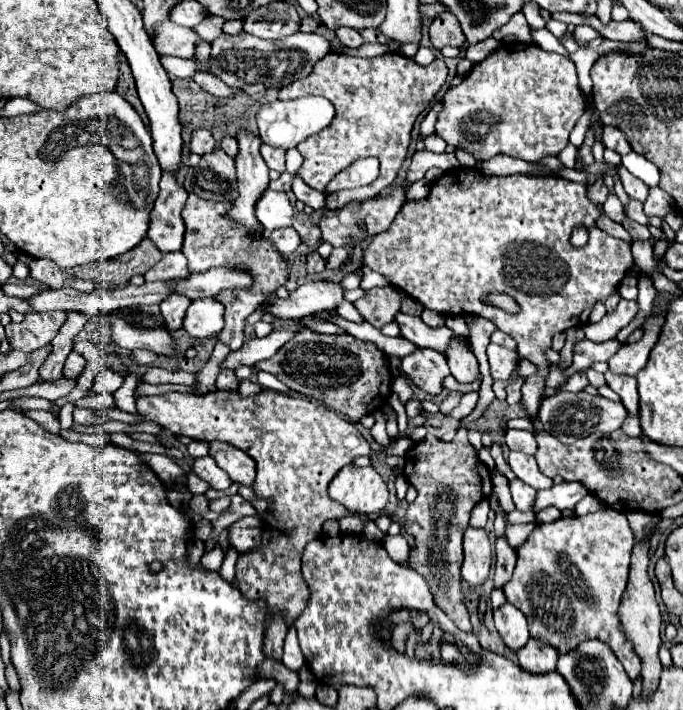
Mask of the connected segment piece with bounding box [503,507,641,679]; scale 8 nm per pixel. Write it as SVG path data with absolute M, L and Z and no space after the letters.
M603 507L585 517L561 517L553 523L543 523L529 535L529 539L521 547L517 547L517 567L511 581L503 585L505 597L527 617L531 637L553 645L559 653L571 651L583 639L601 639L605 643L611 643L609 647L623 663L627 675L635 679L641 671L641 659L635 655L631 643L623 635L617 617L619 599L629 575L629 555L635 543L637 537L631 531L625 513L611 507Z

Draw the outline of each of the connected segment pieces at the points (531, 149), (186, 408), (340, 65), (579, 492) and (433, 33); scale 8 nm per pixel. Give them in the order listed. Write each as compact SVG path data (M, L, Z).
M507 43L443 95L435 133L449 145L471 153L479 163L499 153L537 163L567 147L569 133L583 111L571 59L547 53L535 43Z
M263 389L261 395L257 397L241 397L237 391L213 391L205 395L195 395L195 393L165 393L165 395L155 395L155 397L137 397L137 413L153 423L159 423L161 427L169 429L175 435L187 435L193 440L199 441L221 441L229 443L247 455L251 455L257 463L257 479L255 479L255 493L257 497L267 497L271 499L271 511L275 511L275 519L265 523L265 533L263 541L259 547L255 547L249 553L239 555L237 561L237 583L243 587L243 593L247 599L257 599L263 597L267 599L269 613L271 611L283 611L287 625L291 625L301 611L305 609L307 603L307 585L303 583L301 577L301 553L307 541L315 539L315 535L321 533L321 525L327 519L341 519L351 515L349 511L343 509L343 505L335 503L329 493L327 485L335 477L335 473L353 463L355 457L365 455L369 457L371 447L367 439L357 431L355 423L343 419L339 413L333 409L327 409L323 405L315 405L309 399L302 396L289 396L277 391Z
M333 51L327 53L323 59L319 59L319 63L315 63L313 71L305 79L299 79L299 81L295 81L295 83L291 83L291 85L287 85L287 87L283 87L279 91L279 99L297 99L297 97L303 97L303 95L323 95L335 105L335 111L337 111L333 123L327 129L307 137L303 143L297 145L299 153L305 159L297 175L311 189L327 191L327 183L337 173L347 169L353 161L359 161L363 157L377 157L379 163L381 163L379 177L373 183L365 185L365 187L343 189L343 191L331 193L329 199L327 199L327 207L329 209L337 209L337 207L345 207L351 201L359 201L361 203L365 199L377 197L383 189L387 189L387 187L391 187L395 183L397 173L399 173L399 169L401 169L401 165L403 165L403 161L407 157L407 147L409 147L413 123L419 117L419 113L425 111L429 101L439 93L439 89L447 81L447 75L449 75L449 69L447 69L443 59L435 59L431 65L423 67L423 65L415 63L413 57L405 57L401 53L385 53L385 55L379 55L379 57L371 57L371 59L361 59L361 57L333 53Z
M563 481L563 483L557 483L553 485L551 489L547 491L539 491L539 503L535 507L539 509L545 509L549 505L555 505L557 509L569 509L569 507L575 507L575 503L579 503L583 497L589 495L589 489L579 483L579 481Z
M445 11L433 19L433 23L429 27L429 37L431 37L431 43L435 49L443 49L447 45L463 47L467 41L459 27L459 21L449 11Z

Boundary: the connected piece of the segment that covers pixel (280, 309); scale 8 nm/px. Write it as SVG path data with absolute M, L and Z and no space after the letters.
M309 281L297 287L287 299L275 299L269 311L279 319L297 319L313 315L315 311L335 309L345 301L345 289L339 281Z

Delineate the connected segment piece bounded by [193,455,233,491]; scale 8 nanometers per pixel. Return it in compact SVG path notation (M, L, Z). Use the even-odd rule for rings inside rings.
M201 457L201 459L195 459L195 463L193 463L193 471L201 477L201 479L205 479L209 485L211 485L211 489L217 489L217 491L225 491L233 481L231 481L231 477L227 475L227 471L223 471L217 463L215 463L215 459L213 457Z

